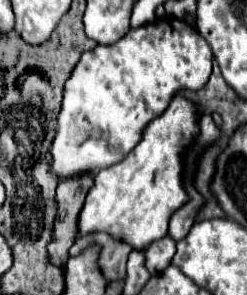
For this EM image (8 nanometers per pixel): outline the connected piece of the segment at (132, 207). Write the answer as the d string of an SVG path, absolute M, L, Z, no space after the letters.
M174 97L168 109L146 125L140 143L124 161L96 173L78 217L78 235L108 231L112 239L128 243L134 249L144 249L164 237L170 213L188 199L182 191L182 149L198 133L198 115L200 111L188 99Z

